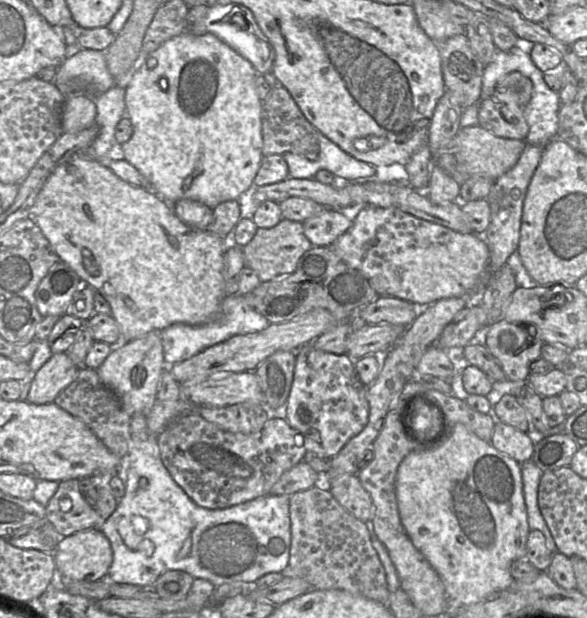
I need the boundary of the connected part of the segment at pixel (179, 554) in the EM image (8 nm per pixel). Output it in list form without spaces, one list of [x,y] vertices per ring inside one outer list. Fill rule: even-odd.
[[[135,414],[131,417],[129,434],[130,443],[128,452],[120,459],[119,464],[119,477],[125,485],[125,494],[118,501],[118,505],[112,515],[99,527],[101,532],[110,541],[113,552],[113,561],[107,574],[109,580],[119,584],[130,584],[142,588],[151,588],[160,575],[166,571],[176,570],[186,572],[194,579],[199,578],[208,580],[217,587],[227,583],[253,584],[260,577],[268,573],[282,573],[286,569],[289,563],[291,546],[291,521],[289,514],[290,495],[268,494],[225,509],[210,510],[202,508],[195,504],[184,490],[176,484],[166,467],[163,465],[157,445],[157,436],[149,431],[145,416]]]

